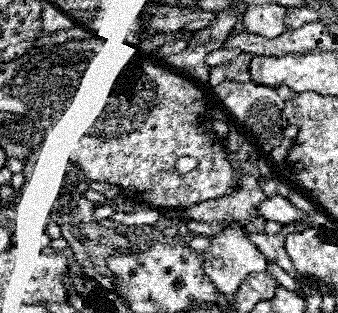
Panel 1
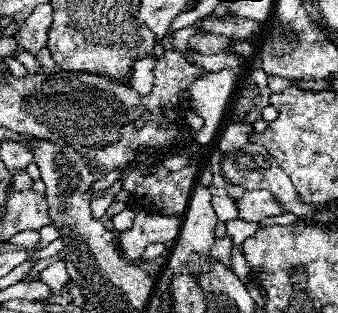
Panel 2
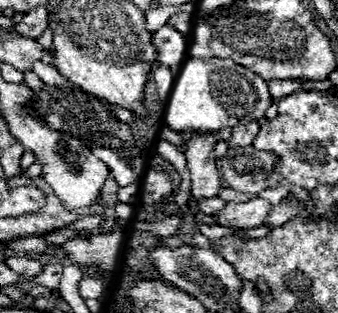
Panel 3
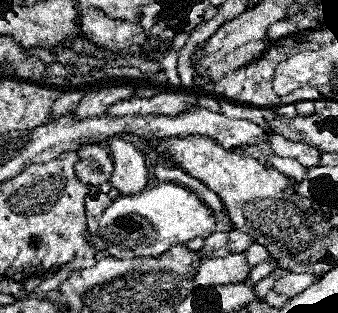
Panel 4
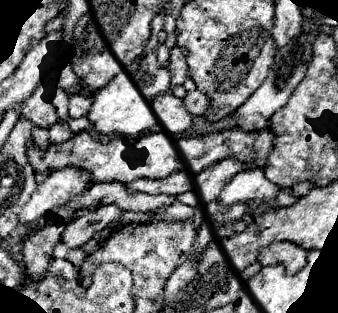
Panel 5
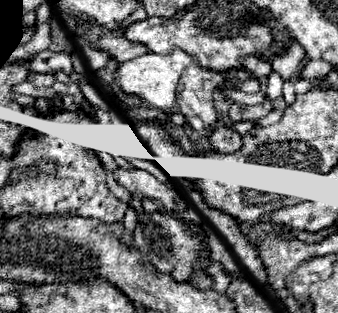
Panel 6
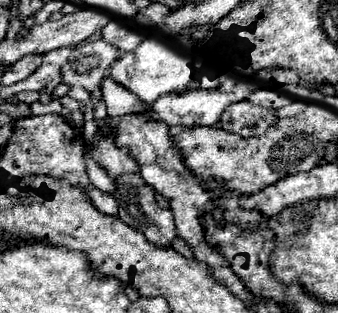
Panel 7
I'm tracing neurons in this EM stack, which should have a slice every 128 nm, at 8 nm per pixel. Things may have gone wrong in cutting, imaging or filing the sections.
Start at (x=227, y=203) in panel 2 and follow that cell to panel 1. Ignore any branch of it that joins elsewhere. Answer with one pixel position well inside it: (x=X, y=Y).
(x=278, y=208)

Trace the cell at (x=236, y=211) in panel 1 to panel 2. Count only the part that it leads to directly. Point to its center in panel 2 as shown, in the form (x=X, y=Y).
(x=148, y=229)

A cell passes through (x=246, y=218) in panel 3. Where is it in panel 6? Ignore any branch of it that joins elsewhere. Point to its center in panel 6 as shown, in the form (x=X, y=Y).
(x=138, y=181)

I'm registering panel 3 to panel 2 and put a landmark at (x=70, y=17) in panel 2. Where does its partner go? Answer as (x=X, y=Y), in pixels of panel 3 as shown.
(x=66, y=15)

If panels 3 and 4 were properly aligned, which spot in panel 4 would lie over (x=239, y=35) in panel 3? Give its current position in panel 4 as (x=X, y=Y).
(x=136, y=288)

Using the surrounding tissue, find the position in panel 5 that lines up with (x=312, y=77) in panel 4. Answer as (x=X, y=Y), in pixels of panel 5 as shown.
(x=106, y=310)

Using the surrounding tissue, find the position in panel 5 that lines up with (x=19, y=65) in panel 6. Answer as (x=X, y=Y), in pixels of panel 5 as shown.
(x=22, y=251)

